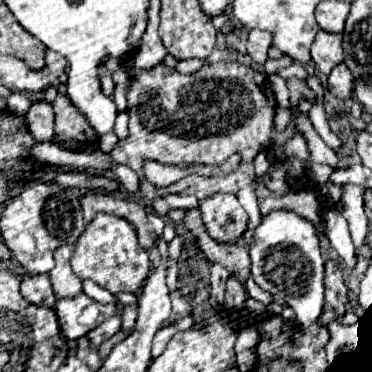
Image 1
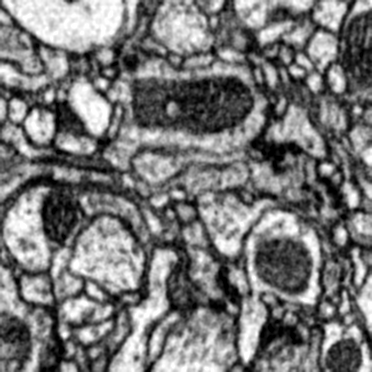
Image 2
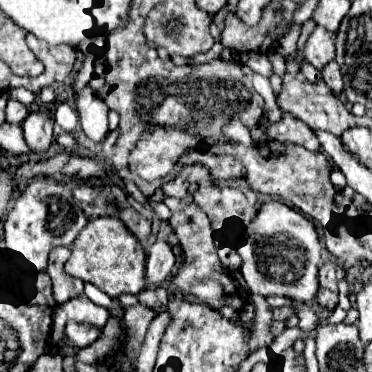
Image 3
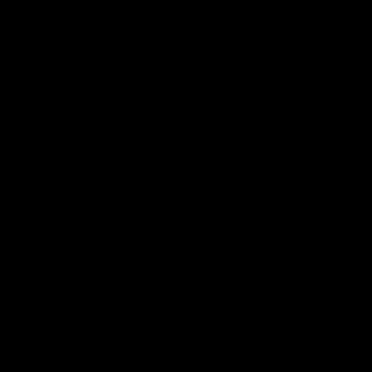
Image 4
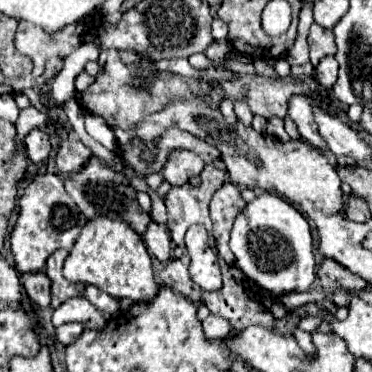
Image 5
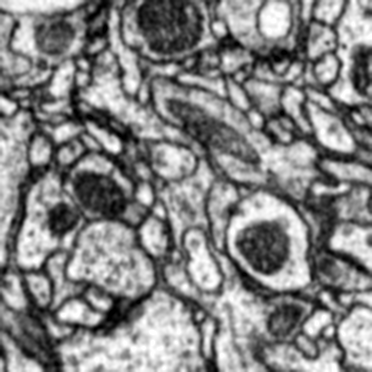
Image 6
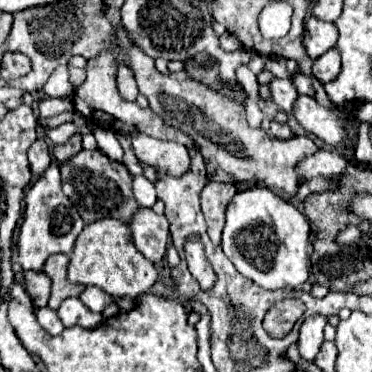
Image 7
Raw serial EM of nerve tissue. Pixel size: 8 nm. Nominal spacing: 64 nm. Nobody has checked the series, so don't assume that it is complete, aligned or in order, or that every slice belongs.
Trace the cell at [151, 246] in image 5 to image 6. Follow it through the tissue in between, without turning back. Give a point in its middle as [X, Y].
[154, 235]

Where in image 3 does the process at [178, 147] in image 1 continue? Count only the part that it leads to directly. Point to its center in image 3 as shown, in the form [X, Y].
[147, 91]

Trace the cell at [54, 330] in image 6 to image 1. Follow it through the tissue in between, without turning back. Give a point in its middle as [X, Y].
[107, 330]

